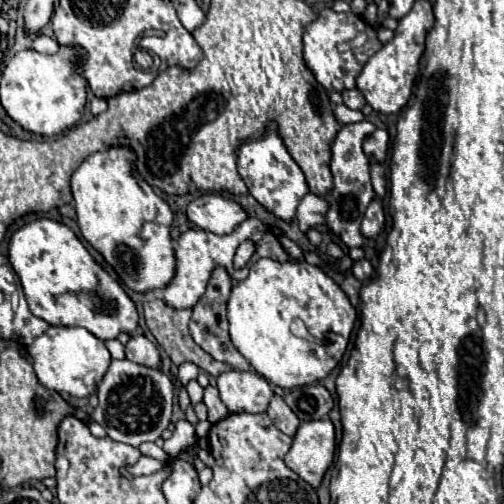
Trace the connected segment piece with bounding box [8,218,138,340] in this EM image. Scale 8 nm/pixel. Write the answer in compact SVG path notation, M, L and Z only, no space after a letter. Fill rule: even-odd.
M48 218L22 226L10 238L8 260L22 282L30 312L46 320L50 326L82 326L100 340L112 340L120 332L130 334L138 326L138 312L132 300L94 262L90 252L68 226ZM102 286L108 288L106 294L110 302L106 302L106 296L102 296Z

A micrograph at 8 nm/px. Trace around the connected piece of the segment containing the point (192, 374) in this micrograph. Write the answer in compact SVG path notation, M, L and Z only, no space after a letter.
M186 362L186 364L182 364L180 366L180 372L178 372L178 380L186 386L190 380L194 380L198 376L198 366L194 366L194 364L190 364L190 362Z

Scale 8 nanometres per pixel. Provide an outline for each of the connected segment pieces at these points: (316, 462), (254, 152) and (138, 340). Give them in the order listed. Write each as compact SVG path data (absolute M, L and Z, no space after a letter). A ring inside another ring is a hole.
M328 418L302 422L284 462L304 482L308 482L312 488L318 488L324 478L324 472L334 460L334 450L334 424Z
M272 124L266 128L262 138L252 140L252 142L244 142L238 148L238 172L248 186L248 192L268 212L272 212L276 218L280 218L284 222L290 222L296 216L296 208L298 208L300 200L310 192L304 172L292 160L288 148L284 146L282 138L278 136L276 126L272 126Z
M130 336L128 344L126 344L126 358L130 362L142 364L146 368L160 368L160 354L158 348L146 338L146 336Z

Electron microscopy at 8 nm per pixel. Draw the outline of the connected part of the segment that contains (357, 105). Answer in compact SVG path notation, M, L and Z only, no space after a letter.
M358 88L354 90L342 90L342 98L344 98L344 104L350 108L350 110L362 110L362 106L366 104L362 92Z

